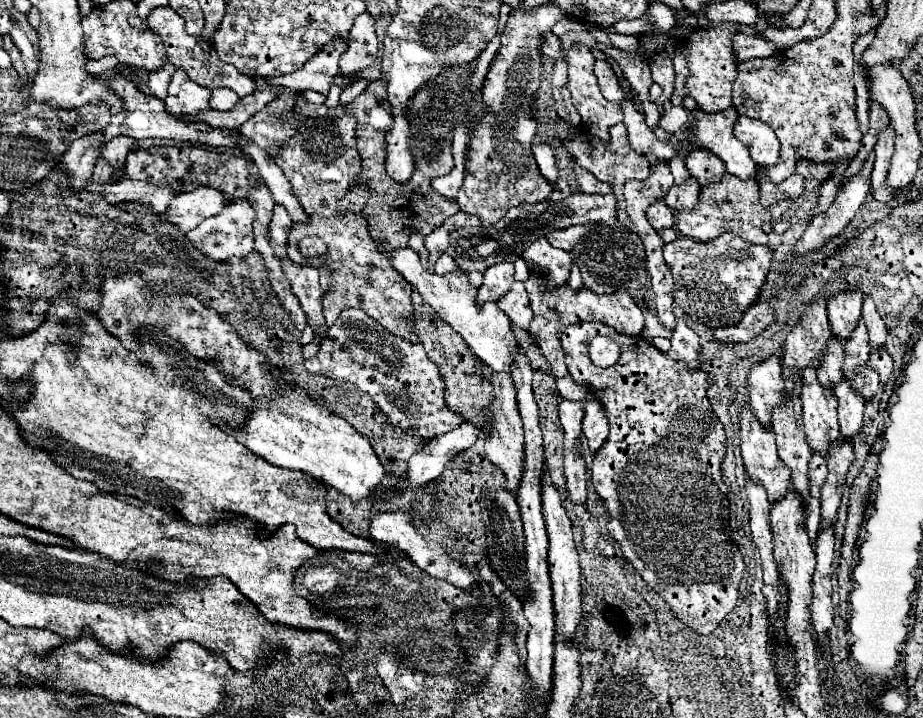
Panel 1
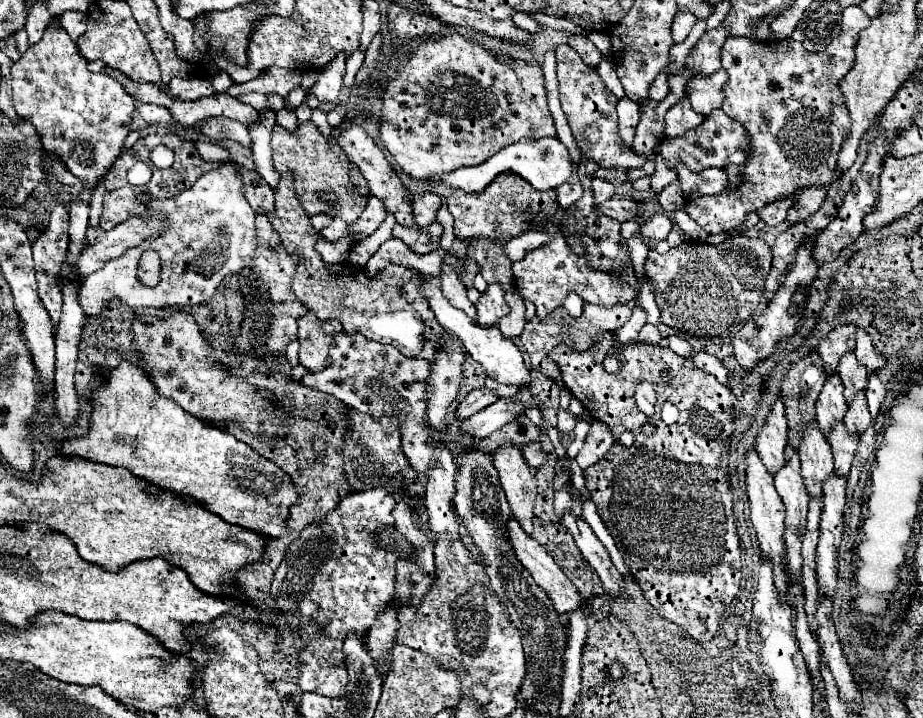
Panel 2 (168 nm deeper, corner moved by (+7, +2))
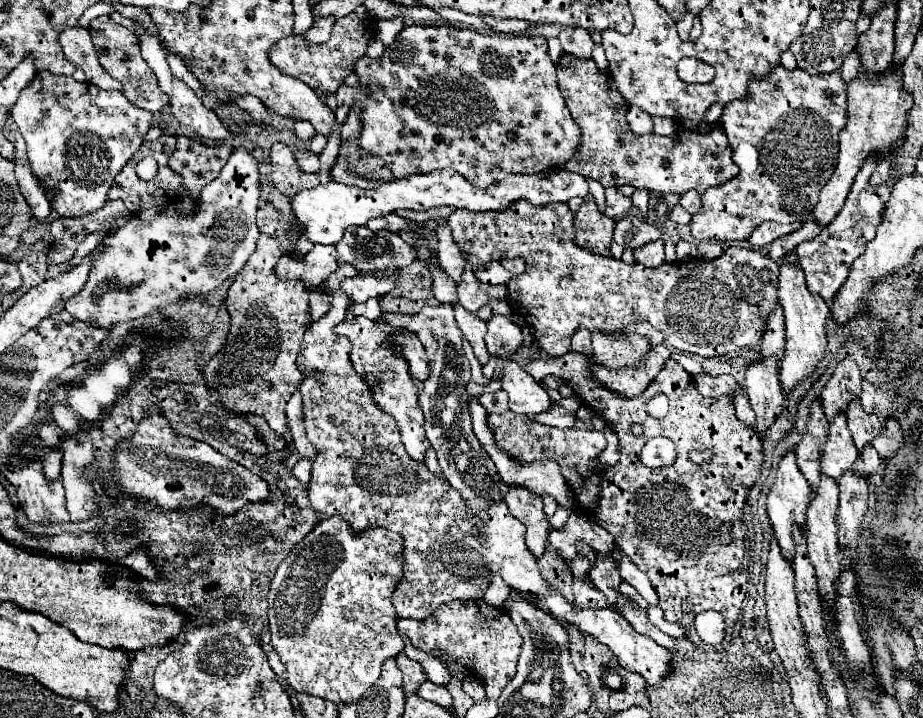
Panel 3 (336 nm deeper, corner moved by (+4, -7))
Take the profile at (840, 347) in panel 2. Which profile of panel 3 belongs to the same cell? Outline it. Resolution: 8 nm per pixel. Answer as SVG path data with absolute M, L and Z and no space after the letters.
M844 358L838 362L832 378L826 382L822 390L822 406L826 420L832 422L836 414L846 412L848 404L860 396L862 390L862 376L852 358Z

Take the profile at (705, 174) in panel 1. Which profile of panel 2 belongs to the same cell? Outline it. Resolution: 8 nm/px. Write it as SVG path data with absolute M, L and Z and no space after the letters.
M677 163L675 171L677 171L677 177L681 181L685 201L693 201L693 199L703 197L703 195L719 195L729 185L725 169L709 167L707 171L695 173L689 167L685 167L685 163Z

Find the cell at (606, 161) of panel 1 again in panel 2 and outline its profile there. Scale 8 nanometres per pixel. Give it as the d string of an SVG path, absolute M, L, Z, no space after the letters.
M623 97L617 103L617 115L619 115L619 139L631 147L633 145L633 137L635 137L635 127L639 123L639 105L633 103L631 99Z

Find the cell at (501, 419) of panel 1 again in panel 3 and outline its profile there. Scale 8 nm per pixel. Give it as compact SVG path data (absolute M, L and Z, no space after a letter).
M510 488L510 494L504 498L512 516L526 524L526 546L536 556L542 558L548 544L548 534L552 530L548 516L542 510L542 500L538 494L528 492L526 488Z

